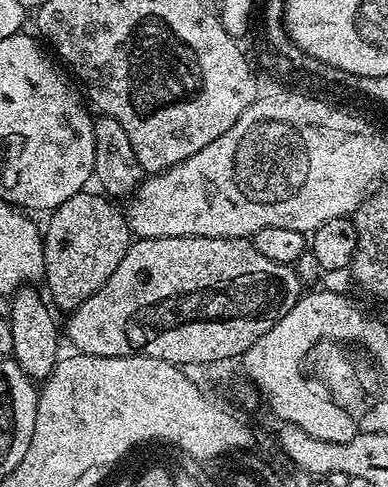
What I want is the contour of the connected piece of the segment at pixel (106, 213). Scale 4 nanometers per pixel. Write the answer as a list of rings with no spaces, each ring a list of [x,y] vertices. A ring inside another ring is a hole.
[[[90,189],[78,191],[51,210],[46,227],[44,223],[42,274],[47,287],[45,290],[48,295],[50,290],[49,298],[55,304],[77,305],[84,302],[86,293],[95,295],[108,281],[108,277],[116,273],[116,265],[124,261],[124,253],[131,245],[132,232],[125,214],[121,210],[117,211],[105,194],[97,194],[93,195]]]

